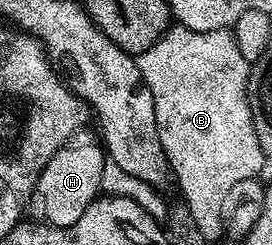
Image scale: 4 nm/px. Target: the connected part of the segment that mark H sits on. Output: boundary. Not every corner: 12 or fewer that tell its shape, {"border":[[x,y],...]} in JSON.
{"border":[[84,129],[51,157],[29,204],[62,229],[97,199],[107,157]]}

